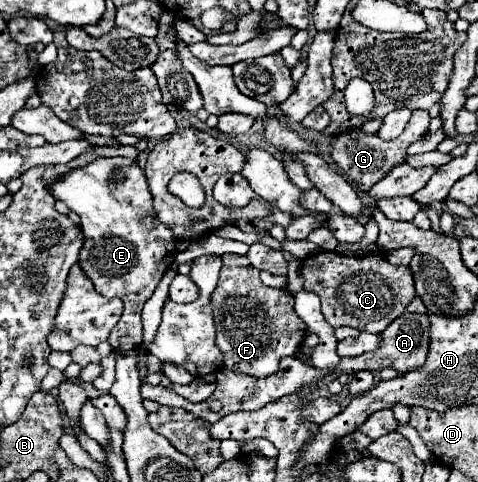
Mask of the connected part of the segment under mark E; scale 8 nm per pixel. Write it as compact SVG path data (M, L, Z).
M99 157L85 167L67 171L63 177L51 181L47 189L81 219L79 227L85 239L79 265L93 281L95 291L105 297L119 297L125 305L123 317L109 335L111 347L115 351L139 347L141 309L153 295L163 273L175 263L177 239L173 231L155 217L153 197L137 159Z

